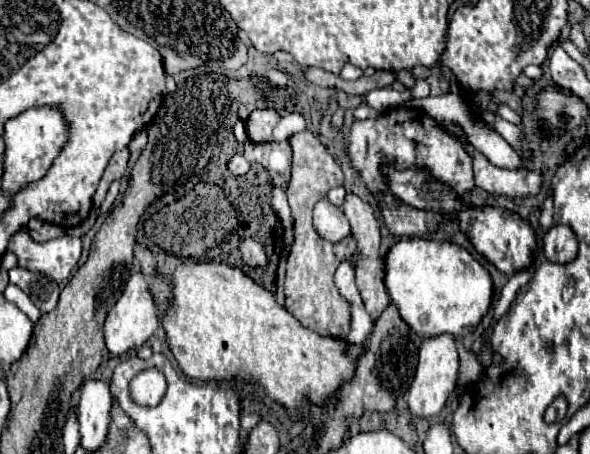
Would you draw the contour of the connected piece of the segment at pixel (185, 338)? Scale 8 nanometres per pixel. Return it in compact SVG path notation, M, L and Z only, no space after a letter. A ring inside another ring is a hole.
M186 261L174 269L172 275L172 297L170 307L162 317L162 327L168 337L172 355L176 357L184 375L192 379L226 379L226 377L244 377L260 381L266 395L288 409L296 419L296 409L304 405L306 399L312 403L324 403L344 381L354 373L356 357L362 353L362 347L356 345L350 353L344 353L344 343L340 339L322 337L312 329L302 327L294 315L280 307L270 291L256 285L240 269L228 267L224 263L198 263Z

